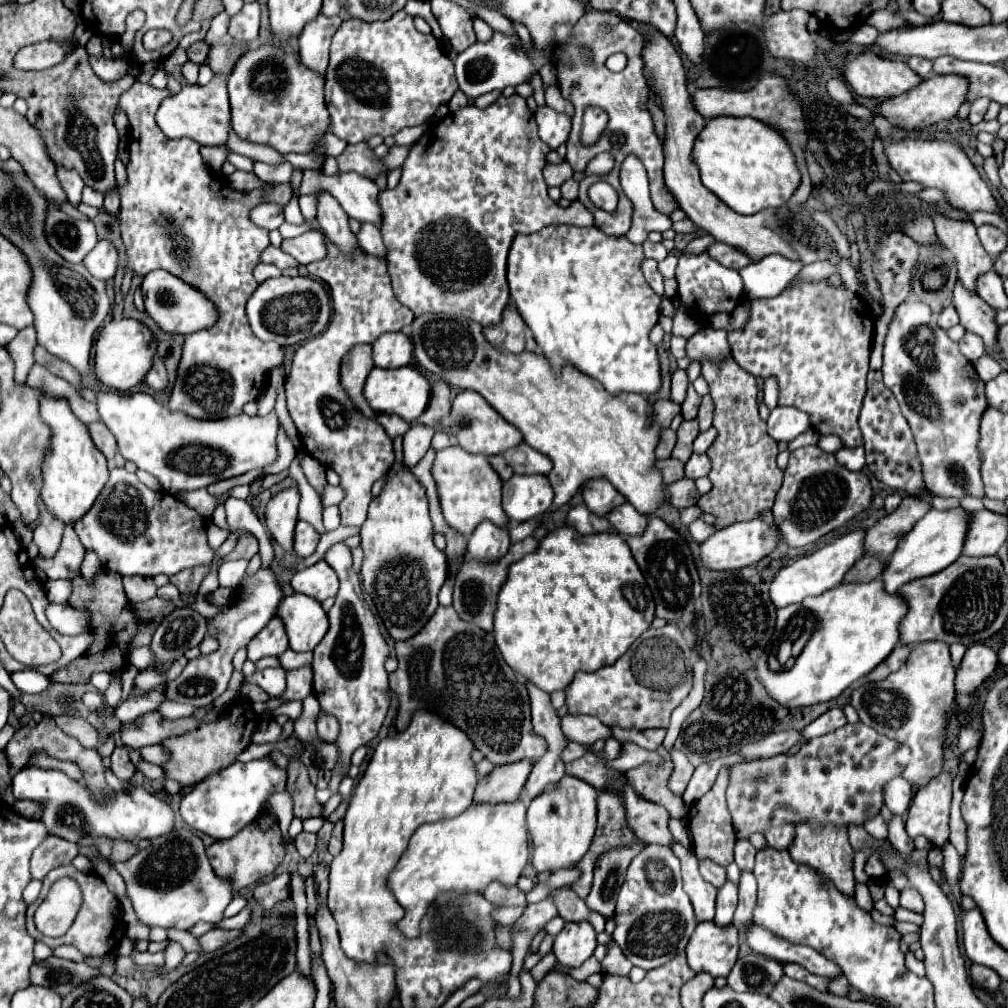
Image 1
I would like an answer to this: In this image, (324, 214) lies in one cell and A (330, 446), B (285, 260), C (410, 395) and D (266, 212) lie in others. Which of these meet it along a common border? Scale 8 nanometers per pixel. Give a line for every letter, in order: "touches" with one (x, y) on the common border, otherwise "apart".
A: touches (341, 251)
B: apart
C: apart
D: apart

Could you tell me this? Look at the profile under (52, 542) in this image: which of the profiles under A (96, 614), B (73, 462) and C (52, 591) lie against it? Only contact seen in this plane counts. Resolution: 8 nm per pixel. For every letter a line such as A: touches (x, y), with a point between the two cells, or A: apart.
A: apart
B: touches (51, 511)
C: apart

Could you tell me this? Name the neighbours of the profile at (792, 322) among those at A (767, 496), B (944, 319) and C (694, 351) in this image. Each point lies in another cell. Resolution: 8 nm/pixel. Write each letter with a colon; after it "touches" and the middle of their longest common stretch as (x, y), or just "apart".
A: touches (742, 368)
B: apart
C: touches (729, 344)

